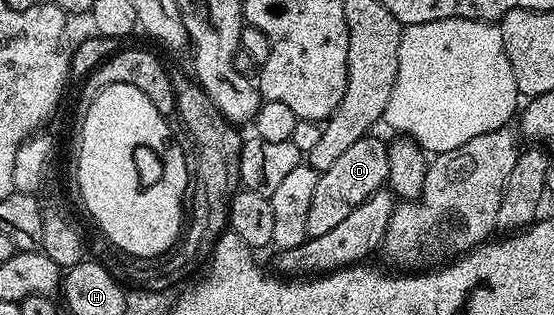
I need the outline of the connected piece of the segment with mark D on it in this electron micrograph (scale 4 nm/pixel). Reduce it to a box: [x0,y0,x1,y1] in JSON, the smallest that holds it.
[307,134,389,237]

